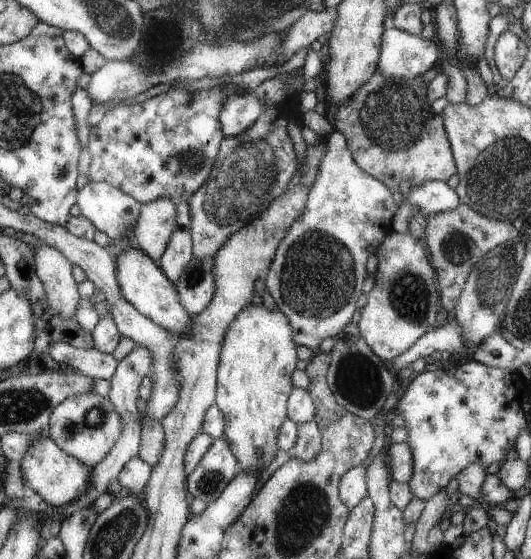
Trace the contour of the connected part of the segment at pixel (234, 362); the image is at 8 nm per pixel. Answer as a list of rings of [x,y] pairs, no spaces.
[[[257,299],[246,304],[226,328],[222,338],[221,353],[217,367],[217,389],[215,406],[222,412],[226,426],[223,436],[230,444],[230,450],[237,457],[238,464],[244,472],[260,470],[261,472],[270,463],[277,451],[278,428],[285,423],[286,398],[292,391],[290,376],[294,372],[296,362],[296,344],[293,340],[293,329],[288,318],[280,310],[268,310]]]

